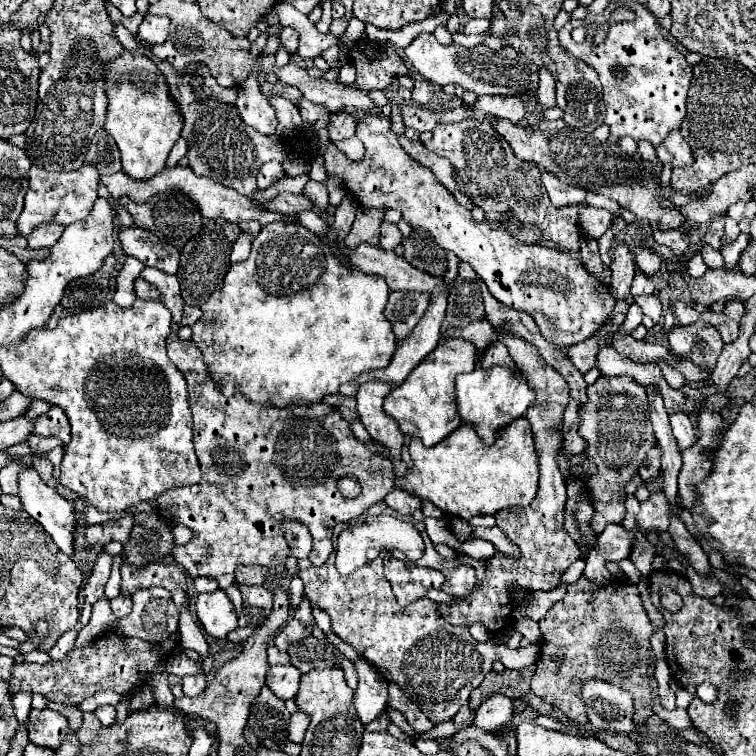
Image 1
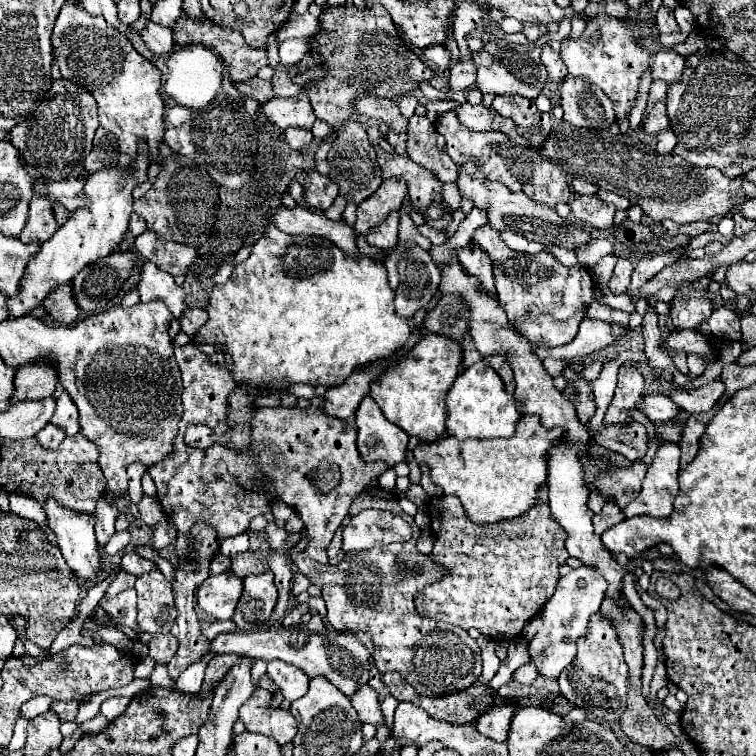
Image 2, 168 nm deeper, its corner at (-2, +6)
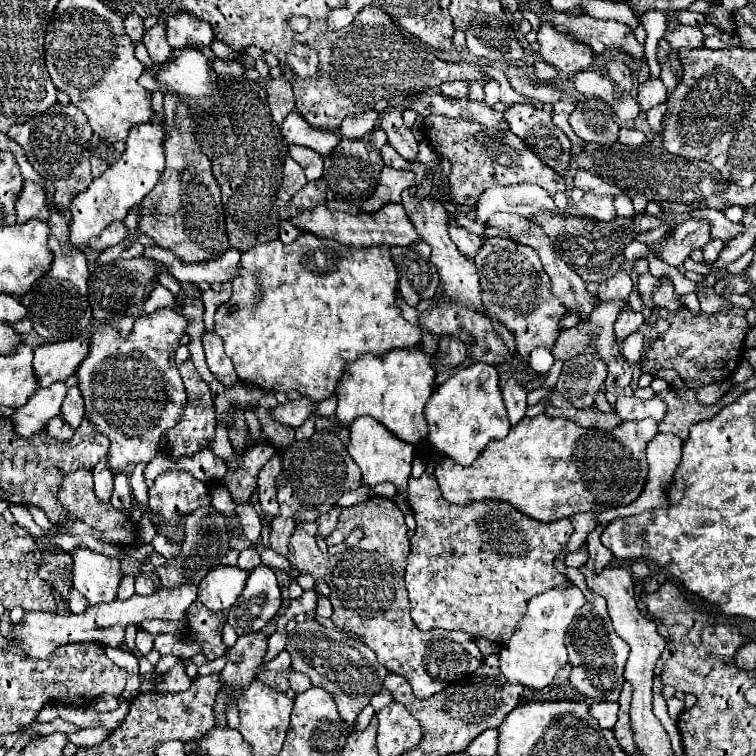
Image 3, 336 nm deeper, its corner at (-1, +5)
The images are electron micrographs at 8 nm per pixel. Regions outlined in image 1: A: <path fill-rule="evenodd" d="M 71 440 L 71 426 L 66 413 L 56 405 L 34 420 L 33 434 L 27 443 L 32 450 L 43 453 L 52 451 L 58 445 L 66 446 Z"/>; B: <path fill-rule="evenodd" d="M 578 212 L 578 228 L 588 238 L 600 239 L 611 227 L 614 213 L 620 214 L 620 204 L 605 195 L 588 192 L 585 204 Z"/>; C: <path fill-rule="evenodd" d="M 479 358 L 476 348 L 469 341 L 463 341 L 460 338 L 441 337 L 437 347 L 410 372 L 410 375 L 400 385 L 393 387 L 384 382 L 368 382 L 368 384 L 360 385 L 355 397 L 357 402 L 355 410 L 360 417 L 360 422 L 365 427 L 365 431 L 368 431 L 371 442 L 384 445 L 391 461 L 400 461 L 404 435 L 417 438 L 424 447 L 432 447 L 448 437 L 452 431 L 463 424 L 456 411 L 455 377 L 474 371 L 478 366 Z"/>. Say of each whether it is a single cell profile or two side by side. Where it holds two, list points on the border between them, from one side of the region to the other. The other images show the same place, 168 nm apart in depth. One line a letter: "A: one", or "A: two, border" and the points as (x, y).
A: two, border (33, 434), (56, 436), (62, 444)
B: two, border (585, 204), (607, 209), (613, 214)
C: two, border (394, 387), (384, 397), (382, 408), (404, 434)

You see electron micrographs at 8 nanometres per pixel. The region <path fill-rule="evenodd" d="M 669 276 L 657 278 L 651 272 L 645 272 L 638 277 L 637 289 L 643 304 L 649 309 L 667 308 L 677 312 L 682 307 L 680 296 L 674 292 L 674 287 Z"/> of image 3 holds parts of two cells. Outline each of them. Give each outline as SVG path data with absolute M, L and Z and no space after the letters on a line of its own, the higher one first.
M645 272L645 274L641 274L641 276L638 277L636 282L638 293L643 304L645 304L647 308L653 309L652 295L660 284L660 278L657 278L657 276L654 276L651 272Z
M661 276L660 284L653 292L652 300L654 307L667 308L671 312L677 312L682 307L680 296L674 292L674 287L669 276Z

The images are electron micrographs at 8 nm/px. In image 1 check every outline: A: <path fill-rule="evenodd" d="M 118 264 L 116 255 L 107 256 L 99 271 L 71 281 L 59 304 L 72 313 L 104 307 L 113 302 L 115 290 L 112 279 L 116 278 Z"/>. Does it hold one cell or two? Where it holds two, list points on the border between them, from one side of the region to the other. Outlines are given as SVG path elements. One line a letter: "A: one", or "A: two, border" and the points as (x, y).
A: one

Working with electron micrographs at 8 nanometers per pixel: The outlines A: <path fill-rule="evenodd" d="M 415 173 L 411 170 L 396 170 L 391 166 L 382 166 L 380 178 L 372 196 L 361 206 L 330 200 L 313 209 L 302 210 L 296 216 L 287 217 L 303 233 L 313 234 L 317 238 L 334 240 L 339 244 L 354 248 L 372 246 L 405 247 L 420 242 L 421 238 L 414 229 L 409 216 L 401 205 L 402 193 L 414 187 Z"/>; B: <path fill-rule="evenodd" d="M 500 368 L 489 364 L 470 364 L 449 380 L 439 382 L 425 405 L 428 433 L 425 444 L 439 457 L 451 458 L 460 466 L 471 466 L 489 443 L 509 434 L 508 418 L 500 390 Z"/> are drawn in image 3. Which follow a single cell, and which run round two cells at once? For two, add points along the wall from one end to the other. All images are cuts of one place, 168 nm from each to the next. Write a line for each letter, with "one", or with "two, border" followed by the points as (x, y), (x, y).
A: two, border (400, 203), (388, 202), (372, 211), (364, 211), (360, 206)
B: one

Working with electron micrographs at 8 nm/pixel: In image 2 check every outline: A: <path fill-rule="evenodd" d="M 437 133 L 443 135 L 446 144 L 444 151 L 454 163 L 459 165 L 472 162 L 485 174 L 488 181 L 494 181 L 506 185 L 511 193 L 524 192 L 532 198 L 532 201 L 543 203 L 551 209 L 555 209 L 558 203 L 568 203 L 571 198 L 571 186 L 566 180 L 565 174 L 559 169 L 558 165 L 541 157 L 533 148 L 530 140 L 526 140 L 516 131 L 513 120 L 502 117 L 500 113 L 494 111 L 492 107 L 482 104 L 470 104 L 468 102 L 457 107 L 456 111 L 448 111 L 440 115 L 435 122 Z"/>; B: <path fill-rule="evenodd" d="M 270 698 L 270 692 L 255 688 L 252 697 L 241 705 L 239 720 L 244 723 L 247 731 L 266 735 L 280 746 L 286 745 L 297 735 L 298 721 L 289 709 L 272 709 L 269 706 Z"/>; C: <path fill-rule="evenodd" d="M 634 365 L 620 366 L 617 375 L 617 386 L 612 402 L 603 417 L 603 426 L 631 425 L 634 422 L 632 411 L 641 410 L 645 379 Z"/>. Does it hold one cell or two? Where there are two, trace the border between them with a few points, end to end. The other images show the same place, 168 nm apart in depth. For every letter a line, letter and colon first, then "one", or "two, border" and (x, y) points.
A: two, border (455, 111), (457, 118), (472, 130), (500, 130), (516, 144), (532, 148)
B: one
C: one

